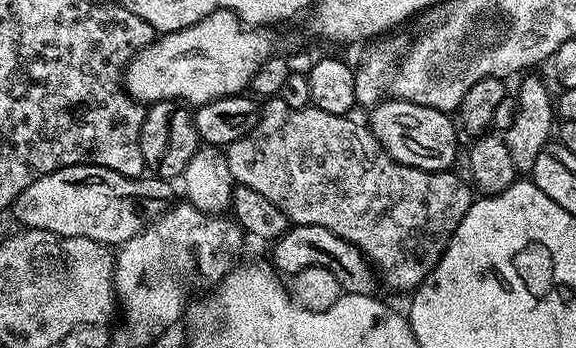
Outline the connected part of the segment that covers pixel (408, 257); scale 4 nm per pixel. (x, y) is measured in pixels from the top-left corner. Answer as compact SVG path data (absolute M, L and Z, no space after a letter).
M270 98L265 101L262 108L262 116L258 120L256 126L248 134L244 134L244 138L240 138L236 142L232 142L225 149L227 156L228 168L234 168L231 178L235 185L243 184L252 190L256 190L256 194L264 194L264 198L268 198L268 202L272 202L286 215L287 221L291 225L311 224L312 226L324 226L324 230L332 230L332 234L336 234L340 238L344 238L348 243L355 244L360 249L362 255L370 261L375 273L390 288L395 288L398 292L409 293L418 287L425 280L426 275L440 262L440 258L444 254L444 250L448 246L448 242L452 238L452 234L456 230L456 226L460 222L460 218L464 218L464 214L470 209L472 203L472 188L465 179L461 180L457 176L459 173L454 170L444 172L425 172L419 168L413 168L407 164L399 164L393 160L382 148L382 143L374 137L374 133L370 131L365 123L357 124L356 121L350 120L349 115L337 116L336 114L328 114L324 110L313 106L302 106L306 108L293 108L286 101L286 98Z

